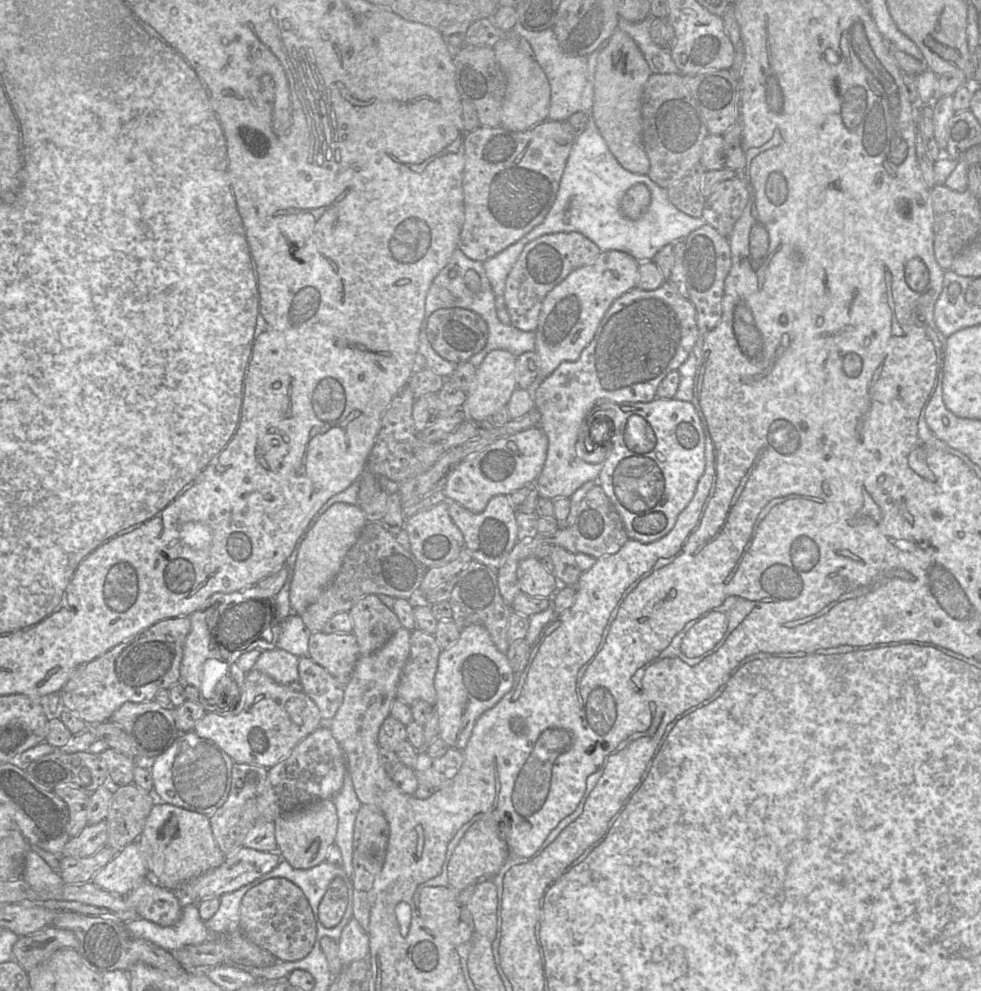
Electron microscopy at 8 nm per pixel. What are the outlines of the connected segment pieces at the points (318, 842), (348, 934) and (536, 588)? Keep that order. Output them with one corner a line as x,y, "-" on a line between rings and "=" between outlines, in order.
326,799
315,801
280,815
274,821
274,826
277,852
280,854
281,859
288,862
293,868
310,869
324,862
328,850
334,845
338,817
333,802
330,799
=
354,918
347,923
341,933
338,954
344,966
367,958
369,954
369,936
=
535,557
519,562
517,578
521,592
534,597
552,598
559,589
557,578

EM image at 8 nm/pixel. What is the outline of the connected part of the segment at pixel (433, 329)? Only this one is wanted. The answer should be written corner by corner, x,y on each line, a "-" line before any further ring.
446,308
434,311
428,318
425,332
432,349
456,365
467,362
486,345
488,326
482,316
465,308

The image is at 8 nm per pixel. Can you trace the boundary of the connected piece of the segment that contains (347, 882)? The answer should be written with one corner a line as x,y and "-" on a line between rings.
343,871
343,876
337,876
323,896
317,909
313,912
319,924
326,927
338,925
344,917
347,906
352,903
352,879

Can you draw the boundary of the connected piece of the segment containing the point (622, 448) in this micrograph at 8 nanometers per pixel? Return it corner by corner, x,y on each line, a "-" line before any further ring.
657,397
650,402
643,402
643,403
636,403
636,402
615,403
605,399
602,399
601,402
605,402
607,404
602,404
601,406
595,407
593,410
591,410
590,416
593,417
594,413
597,414
595,411
598,410
598,415
601,415
602,418
603,418
603,415
605,415
603,420
607,422
598,422
597,420
595,420
595,418
592,418
592,422
589,427
590,434
592,436
594,429
601,428
603,430
605,426
607,426
608,429
610,429
610,426
612,426
613,432
609,440
609,445
603,446
603,447
609,447
609,452
604,462
602,463
603,467
597,478
597,485
599,485
603,489
603,491
605,492
605,494
607,495
607,497
610,499
611,503
615,507
616,511
619,513
623,522
624,528
626,530
626,533
630,539
634,539
642,543
650,543
650,542
657,541
663,538
664,536
666,536
673,529
678,516
691,502
695,494
698,482
704,473
705,435
703,432
703,428
701,425
699,416
696,412
695,407
690,401
681,401
675,398
662,399

